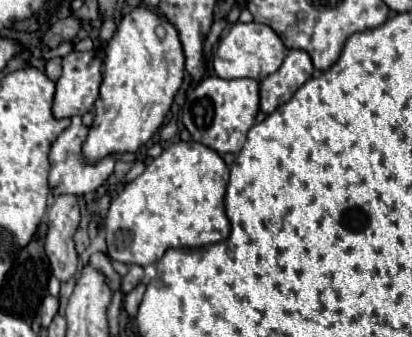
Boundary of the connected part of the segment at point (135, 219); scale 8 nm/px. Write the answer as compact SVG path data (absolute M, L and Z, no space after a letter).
M197 141L169 145L111 201L105 221L109 255L143 267L163 257L169 247L203 247L225 241L231 231L225 215L227 181L229 167L211 147Z

